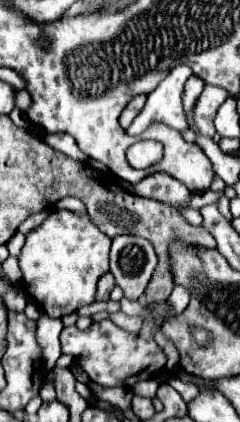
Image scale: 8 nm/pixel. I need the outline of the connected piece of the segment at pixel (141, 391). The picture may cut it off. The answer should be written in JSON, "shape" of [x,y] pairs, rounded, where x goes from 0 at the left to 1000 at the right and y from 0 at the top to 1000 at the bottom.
{"shape":[[[588,900],[588,905],[571,905],[571,910],[554,915],[554,929],[563,929],[571,938],[638,943],[646,929],[654,929],[654,919],[663,919],[663,905],[654,905],[654,900]]]}

